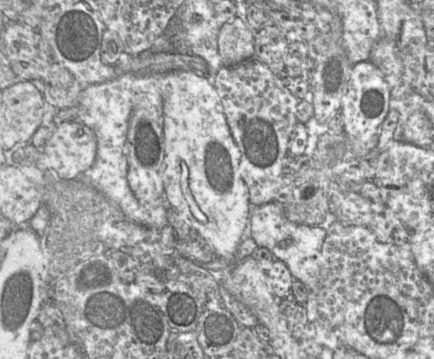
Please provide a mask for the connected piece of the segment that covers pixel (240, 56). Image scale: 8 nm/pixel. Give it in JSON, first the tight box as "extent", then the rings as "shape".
{"extent":[218,17,255,66],"shape":[[[239,17],[224,23],[218,35],[218,50],[223,65],[232,66],[254,57],[255,34]]]}

